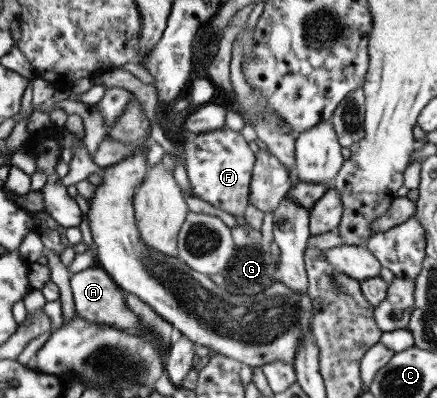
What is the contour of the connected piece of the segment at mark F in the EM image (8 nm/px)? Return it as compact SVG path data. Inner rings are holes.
M225 127L224 129L218 129L218 131L192 135L186 141L177 144L182 145L183 166L193 195L229 214L232 213L243 217L244 208L249 202L249 181L255 155L248 148L248 143L242 135Z

